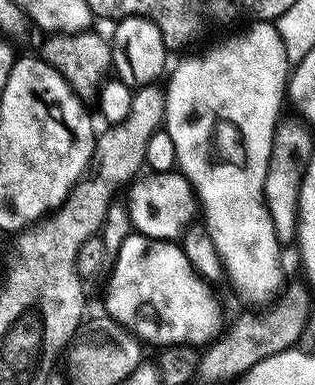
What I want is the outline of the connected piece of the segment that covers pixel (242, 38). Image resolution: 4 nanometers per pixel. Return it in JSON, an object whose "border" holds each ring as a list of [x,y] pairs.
{"border":[[[254,21],[247,27],[250,27],[247,31],[228,36],[211,51],[184,60],[174,72],[169,72],[170,84],[165,84],[164,87],[164,129],[175,145],[177,170],[190,184],[200,211],[202,207],[210,243],[214,246],[235,293],[246,303],[273,304],[284,291],[283,244],[278,238],[264,197],[264,177],[268,173],[274,131],[283,114],[282,99],[284,103],[288,95],[292,64],[286,52],[283,35],[273,22]]]}

